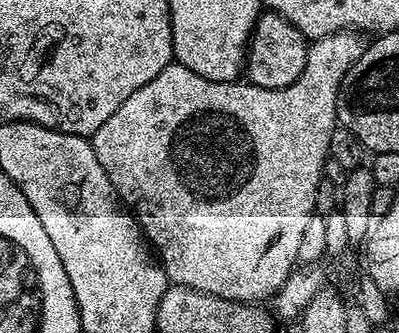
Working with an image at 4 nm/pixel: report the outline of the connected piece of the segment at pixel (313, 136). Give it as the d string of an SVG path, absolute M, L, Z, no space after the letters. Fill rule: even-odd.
M341 30L338 34L331 34L325 38L317 38L309 45L308 59L304 71L286 88L271 90L258 88L247 80L235 82L219 82L206 80L206 76L198 76L198 72L190 72L190 68L179 64L170 64L150 80L150 84L142 84L134 96L129 96L126 104L102 124L90 136L94 156L98 156L98 164L110 176L110 184L116 190L116 195L125 207L130 208L144 237L154 247L158 261L168 273L169 283L186 288L194 288L198 292L206 292L210 296L225 298L231 302L263 303L271 299L286 284L286 280L297 269L298 247L302 240L302 231L310 221L310 216L316 209L316 193L320 179L325 177L324 161L329 161L328 145L330 136L338 129L336 117L336 101L342 80L346 72L364 55L365 39L359 33L350 30Z

